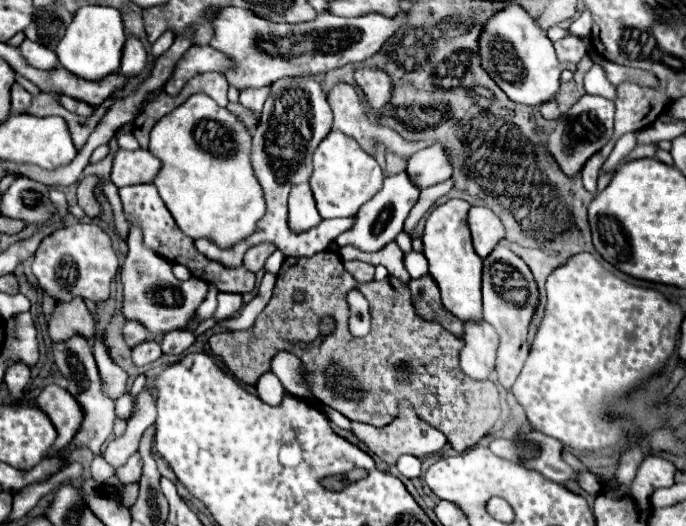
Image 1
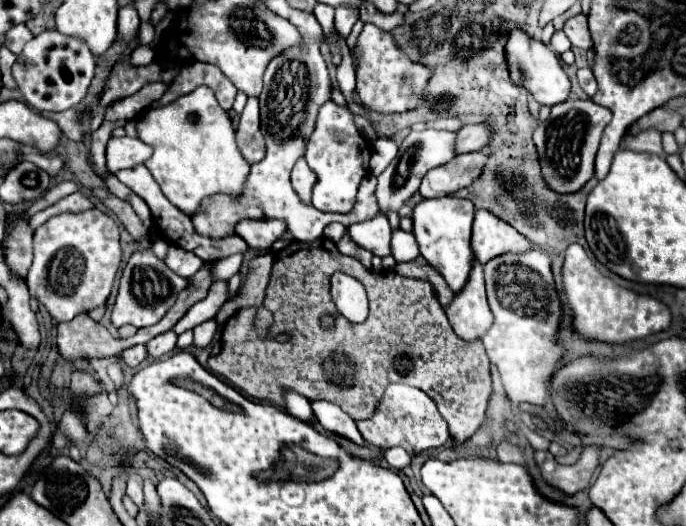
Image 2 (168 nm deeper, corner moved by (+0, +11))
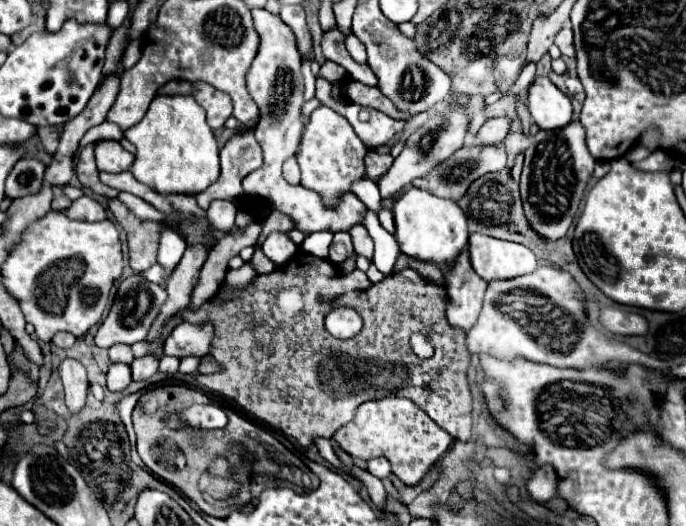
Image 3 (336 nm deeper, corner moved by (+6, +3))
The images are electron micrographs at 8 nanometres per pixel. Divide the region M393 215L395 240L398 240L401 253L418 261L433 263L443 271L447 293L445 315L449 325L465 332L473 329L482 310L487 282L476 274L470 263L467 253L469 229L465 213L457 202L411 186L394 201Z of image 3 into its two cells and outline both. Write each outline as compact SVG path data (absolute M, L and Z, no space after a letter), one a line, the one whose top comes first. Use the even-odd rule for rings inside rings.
M409 187L393 203L395 240L398 240L401 253L418 261L433 263L439 270L452 267L456 258L467 250L469 229L467 217L455 201L442 199Z
M467 250L456 258L449 270L443 271L443 276L447 293L446 319L452 327L470 331L482 310L487 282L474 271Z

